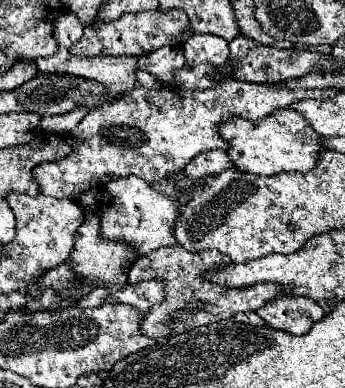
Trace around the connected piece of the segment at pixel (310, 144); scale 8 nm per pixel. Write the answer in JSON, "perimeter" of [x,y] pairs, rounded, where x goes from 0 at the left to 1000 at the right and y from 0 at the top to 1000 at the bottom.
{"perimeter":[[[812,281],[754,317],[707,312],[701,302],[672,302],[638,332],[638,348],[667,369],[661,399],[678,430],[742,451],[800,451],[817,441],[904,441],[922,420],[933,379],[933,348],[910,343],[887,307],[841,281]]]}

